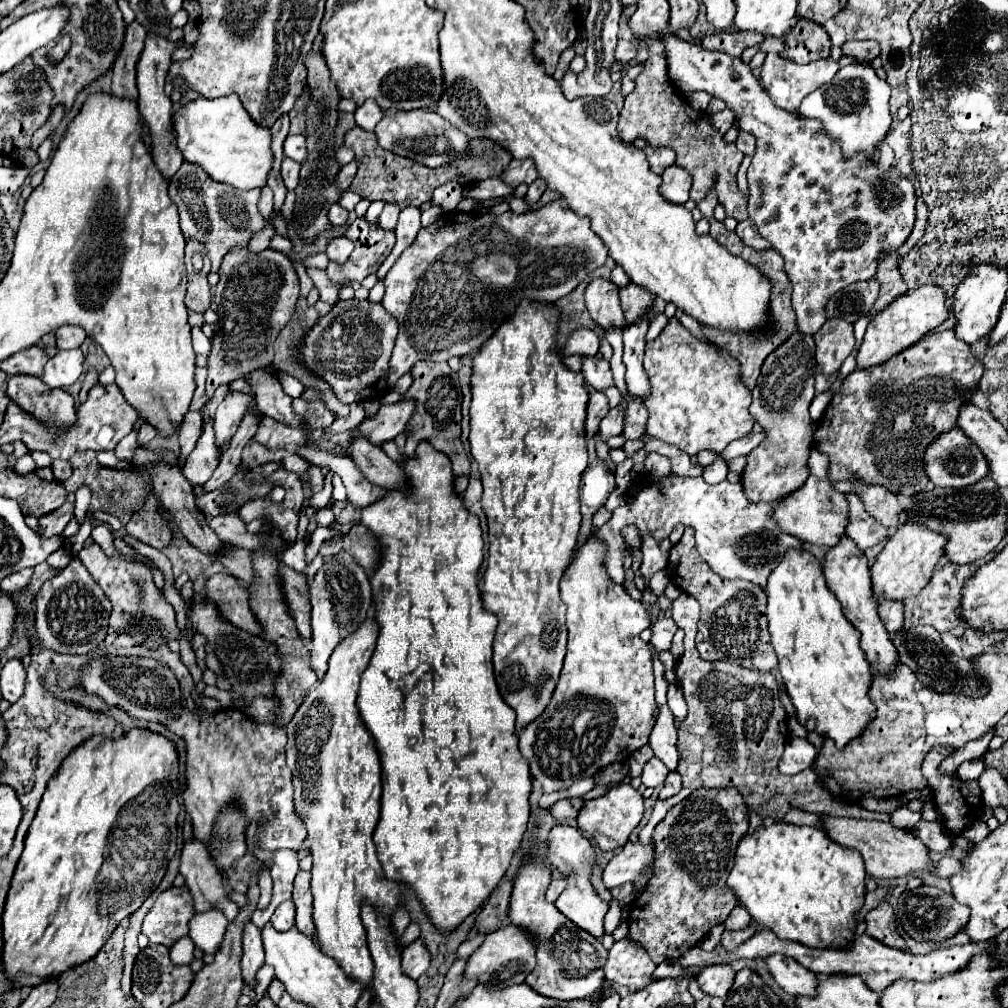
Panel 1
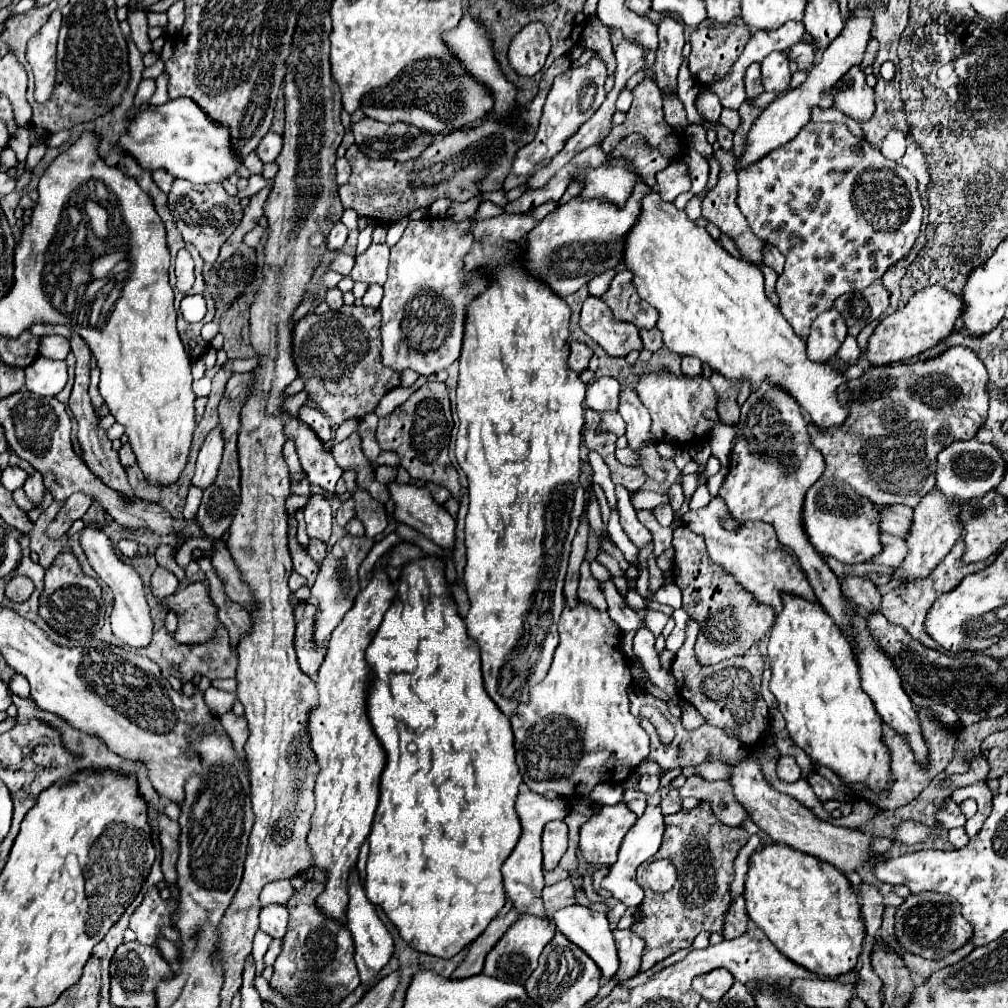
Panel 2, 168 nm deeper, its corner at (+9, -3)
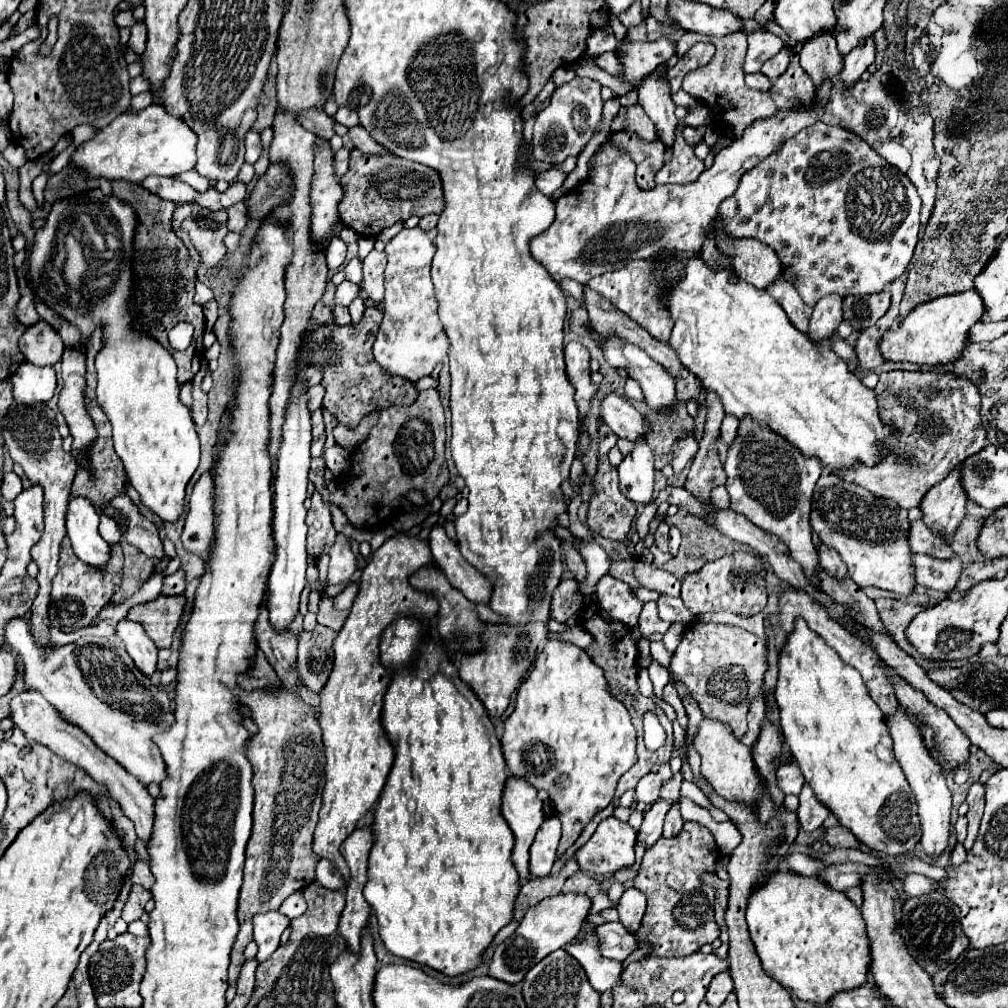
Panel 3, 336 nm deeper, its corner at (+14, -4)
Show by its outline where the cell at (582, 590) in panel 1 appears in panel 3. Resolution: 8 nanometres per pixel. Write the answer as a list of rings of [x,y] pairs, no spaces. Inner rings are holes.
[[[555,638],[547,640],[535,658],[529,678],[521,684],[515,708],[503,724],[501,744],[509,774],[527,780],[537,790],[547,790],[555,814],[563,824],[559,854],[571,848],[593,816],[611,804],[619,778],[637,762],[637,740],[629,710],[609,692],[605,672],[599,670],[583,648]]]

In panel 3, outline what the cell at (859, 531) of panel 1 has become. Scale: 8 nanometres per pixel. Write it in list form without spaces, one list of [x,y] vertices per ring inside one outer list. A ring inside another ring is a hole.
[[[913,554],[913,578],[917,584],[935,588],[939,592],[949,594],[955,588],[955,582],[961,574],[961,560],[957,556],[949,558],[949,562],[939,558],[929,558],[929,554]]]

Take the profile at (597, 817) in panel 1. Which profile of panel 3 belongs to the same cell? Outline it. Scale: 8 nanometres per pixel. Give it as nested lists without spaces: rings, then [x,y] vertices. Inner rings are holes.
[[[609,816],[599,822],[593,836],[577,852],[581,870],[607,876],[635,862],[635,830],[629,822]]]

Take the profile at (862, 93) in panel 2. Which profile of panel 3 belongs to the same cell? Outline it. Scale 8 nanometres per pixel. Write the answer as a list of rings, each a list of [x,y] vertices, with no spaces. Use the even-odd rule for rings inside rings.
[[[867,38],[861,46],[851,50],[843,60],[843,70],[839,74],[843,80],[843,88],[851,88],[867,70],[867,66],[873,62],[875,62],[875,44],[871,38]]]

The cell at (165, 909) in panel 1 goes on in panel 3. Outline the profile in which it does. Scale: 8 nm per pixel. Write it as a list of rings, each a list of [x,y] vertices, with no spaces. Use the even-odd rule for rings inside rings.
[[[135,884],[135,886],[131,888],[131,894],[129,894],[127,902],[125,902],[125,908],[123,908],[121,918],[123,918],[125,922],[139,920],[141,914],[145,912],[145,902],[147,902],[149,898],[151,898],[151,892],[147,892],[143,886]]]

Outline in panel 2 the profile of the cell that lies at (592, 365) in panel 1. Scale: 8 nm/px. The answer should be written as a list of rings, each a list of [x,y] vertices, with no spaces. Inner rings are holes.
[[[612,377],[596,379],[586,391],[586,407],[598,413],[616,413],[620,401],[620,383]]]

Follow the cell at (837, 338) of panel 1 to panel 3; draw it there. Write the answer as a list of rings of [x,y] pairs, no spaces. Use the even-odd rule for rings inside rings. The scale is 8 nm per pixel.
[[[831,294],[821,298],[811,314],[809,322],[809,338],[811,342],[819,344],[825,338],[831,338],[837,332],[837,326],[843,322],[843,312],[841,312],[841,296]]]

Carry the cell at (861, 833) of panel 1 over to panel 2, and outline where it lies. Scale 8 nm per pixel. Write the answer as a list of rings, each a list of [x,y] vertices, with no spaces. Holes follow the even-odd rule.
[[[744,755],[744,757],[740,757],[740,759],[732,761],[732,763],[726,763],[726,765],[732,767],[732,769],[730,769],[730,775],[728,775],[728,781],[730,781],[730,785],[732,785],[734,799],[748,811],[750,819],[752,819],[766,835],[770,835],[770,839],[774,839],[776,843],[784,843],[784,845],[788,845],[788,847],[792,847],[792,849],[802,851],[802,853],[810,853],[810,855],[814,855],[814,857],[818,857],[818,859],[822,859],[822,861],[826,861],[826,863],[832,863],[832,865],[838,867],[840,871],[856,871],[856,869],[860,869],[864,863],[874,863],[874,861],[878,861],[878,859],[870,857],[870,839],[872,839],[870,835],[864,835],[864,833],[858,833],[858,831],[852,831],[852,829],[846,829],[846,827],[836,827],[836,825],[832,825],[832,823],[826,823],[826,821],[816,819],[816,817],[812,815],[812,811],[808,811],[806,807],[802,807],[796,799],[792,799],[790,795],[784,795],[784,793],[776,791],[776,789],[766,781],[766,777],[764,777],[764,773],[762,773],[762,767],[760,767],[760,763],[758,763],[756,759]]]

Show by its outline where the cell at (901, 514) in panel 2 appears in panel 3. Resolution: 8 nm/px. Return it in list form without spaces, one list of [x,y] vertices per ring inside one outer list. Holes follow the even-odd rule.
[[[913,520],[909,528],[909,548],[919,554],[929,554],[933,558],[951,558],[953,552],[949,542],[941,542],[939,536],[931,532],[921,520]]]

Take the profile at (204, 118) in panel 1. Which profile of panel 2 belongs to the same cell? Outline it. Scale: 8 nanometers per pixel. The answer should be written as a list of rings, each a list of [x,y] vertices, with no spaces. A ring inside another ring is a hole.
[[[186,97],[170,99],[164,105],[150,105],[136,115],[126,133],[118,139],[118,147],[126,155],[132,155],[142,169],[164,169],[192,183],[222,183],[240,167],[238,157],[230,153],[230,133],[226,133],[222,125],[214,125],[206,113]]]

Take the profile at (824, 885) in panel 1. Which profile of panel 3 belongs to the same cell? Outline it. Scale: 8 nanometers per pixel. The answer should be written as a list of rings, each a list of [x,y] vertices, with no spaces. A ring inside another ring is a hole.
[[[777,872],[769,882],[753,886],[747,924],[765,972],[801,1000],[825,1006],[833,994],[867,980],[871,956],[861,912],[843,892],[829,890],[819,876]]]

